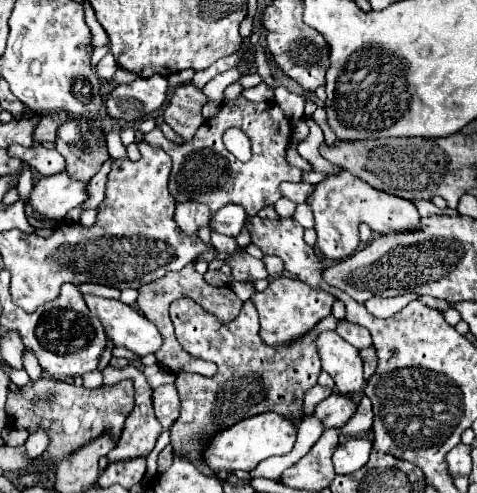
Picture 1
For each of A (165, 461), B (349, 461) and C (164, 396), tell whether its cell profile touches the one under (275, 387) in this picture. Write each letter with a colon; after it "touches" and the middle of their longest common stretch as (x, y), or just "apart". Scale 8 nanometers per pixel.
A: touches (172, 450)
B: apart
C: touches (180, 405)

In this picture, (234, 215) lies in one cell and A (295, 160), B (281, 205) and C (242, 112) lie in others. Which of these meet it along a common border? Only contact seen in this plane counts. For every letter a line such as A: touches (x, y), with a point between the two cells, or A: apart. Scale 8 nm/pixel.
A: apart
B: apart
C: touches (228, 204)

